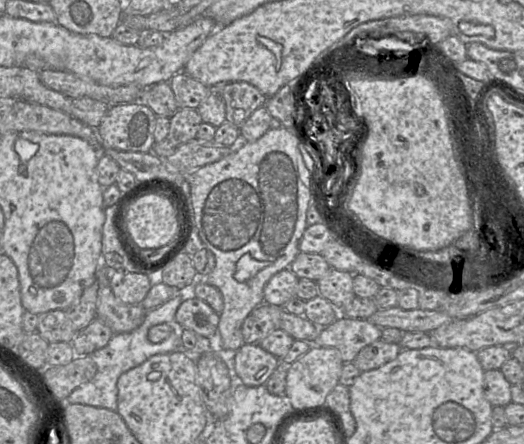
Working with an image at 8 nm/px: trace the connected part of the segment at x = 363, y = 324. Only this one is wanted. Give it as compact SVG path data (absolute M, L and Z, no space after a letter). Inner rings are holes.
M341 316L319 334L312 346L333 347L339 350L344 363L353 362L367 345L379 340L382 329L368 319L354 319Z

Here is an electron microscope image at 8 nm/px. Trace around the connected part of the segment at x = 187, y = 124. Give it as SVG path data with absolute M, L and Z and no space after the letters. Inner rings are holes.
M179 108L170 118L167 137L155 143L152 152L160 157L168 157L182 144L196 138L202 118L195 108Z

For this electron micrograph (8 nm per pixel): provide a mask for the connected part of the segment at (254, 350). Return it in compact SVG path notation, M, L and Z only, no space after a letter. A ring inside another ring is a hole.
M244 343L235 355L235 380L249 387L265 385L280 364L280 359L264 350L259 343Z

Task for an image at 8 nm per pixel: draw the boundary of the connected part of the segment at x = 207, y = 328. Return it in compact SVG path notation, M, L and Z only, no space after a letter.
M186 294L176 312L175 323L201 336L211 337L217 332L219 314L204 300Z

